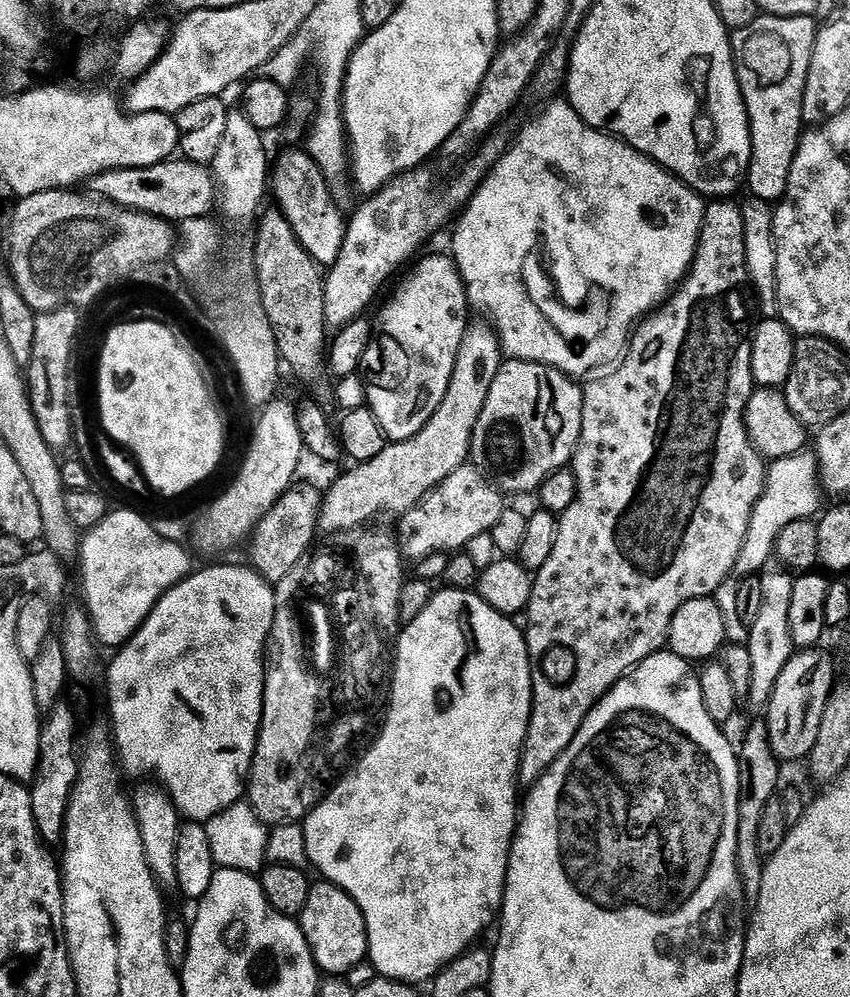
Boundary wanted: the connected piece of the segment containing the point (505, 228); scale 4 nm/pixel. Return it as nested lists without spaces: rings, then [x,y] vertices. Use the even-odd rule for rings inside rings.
[[[561,104],[561,108],[552,108],[526,123],[514,144],[505,149],[466,207],[459,213],[450,252],[464,282],[471,311],[481,312],[485,316],[483,319],[491,325],[500,341],[500,351],[507,359],[534,361],[580,378],[579,376],[584,376],[595,368],[615,365],[630,343],[634,326],[639,325],[649,314],[655,313],[688,275],[692,260],[696,257],[696,245],[700,243],[706,204],[701,195],[688,187],[679,176],[651,160],[649,156],[640,155],[623,140],[598,128],[590,128],[578,113],[572,111],[571,104]]]

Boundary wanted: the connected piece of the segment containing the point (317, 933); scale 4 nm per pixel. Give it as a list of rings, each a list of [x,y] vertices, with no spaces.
[[[327,882],[313,883],[308,890],[308,901],[304,911],[298,917],[300,929],[304,931],[304,940],[308,944],[308,951],[317,969],[321,968],[324,974],[333,977],[343,977],[351,968],[365,963],[368,955],[367,930],[364,915],[358,905],[347,896],[341,888]]]

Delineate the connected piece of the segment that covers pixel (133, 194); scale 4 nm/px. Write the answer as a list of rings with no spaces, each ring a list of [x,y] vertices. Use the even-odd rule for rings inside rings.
[[[169,158],[154,166],[119,168],[92,177],[91,191],[103,200],[114,202],[132,212],[157,216],[169,222],[202,219],[218,204],[217,180],[203,163],[185,158]]]

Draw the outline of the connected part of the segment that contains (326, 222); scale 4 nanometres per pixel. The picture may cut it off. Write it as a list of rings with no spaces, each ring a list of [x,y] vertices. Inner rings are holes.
[[[305,149],[288,150],[281,154],[277,164],[275,161],[270,174],[270,190],[278,202],[277,209],[283,213],[291,224],[295,236],[302,242],[303,248],[321,267],[329,268],[337,261],[338,254],[341,253],[342,242],[345,240],[345,230],[347,221],[343,217],[337,204],[332,200],[330,194],[330,182],[326,179],[322,171],[316,167],[316,163],[310,153]]]

